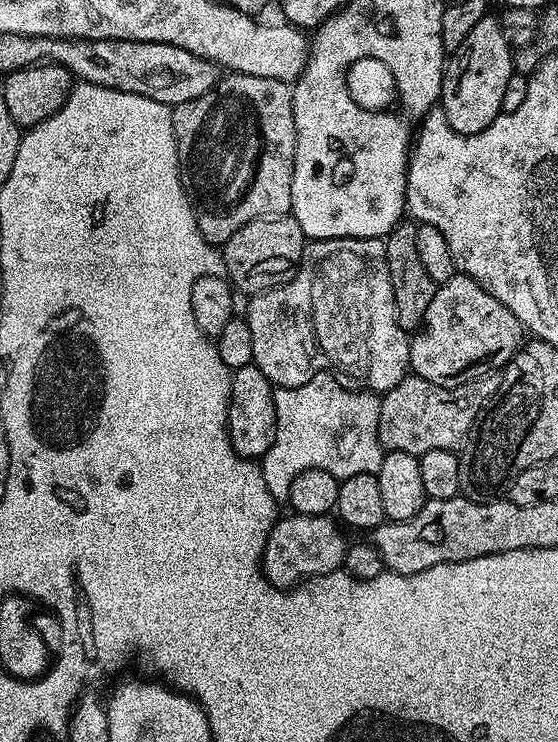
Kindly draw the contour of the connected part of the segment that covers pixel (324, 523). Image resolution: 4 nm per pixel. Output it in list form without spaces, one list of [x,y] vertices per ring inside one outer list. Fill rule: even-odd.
[[[287,515],[277,519],[264,547],[262,571],[275,588],[295,588],[315,576],[339,572],[345,567],[344,556],[350,544],[348,540],[344,541],[345,529],[331,515]]]

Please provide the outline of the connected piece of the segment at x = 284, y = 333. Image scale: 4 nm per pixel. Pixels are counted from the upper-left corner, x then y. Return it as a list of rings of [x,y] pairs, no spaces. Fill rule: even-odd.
[[[335,236],[329,240],[313,240],[305,243],[304,253],[294,275],[285,284],[277,284],[274,288],[267,288],[264,292],[259,292],[257,296],[251,297],[247,302],[249,304],[246,319],[254,342],[252,363],[258,370],[262,370],[262,374],[266,374],[266,378],[273,386],[297,388],[302,386],[302,382],[310,382],[310,378],[314,378],[317,372],[327,372],[335,374],[345,381],[353,380],[353,382],[348,382],[355,385],[357,389],[383,394],[394,386],[398,386],[398,382],[402,382],[404,377],[409,375],[410,336],[398,322],[398,314],[394,306],[394,286],[390,282],[390,266],[386,266],[386,246],[383,239],[362,238],[357,240],[354,236]]]

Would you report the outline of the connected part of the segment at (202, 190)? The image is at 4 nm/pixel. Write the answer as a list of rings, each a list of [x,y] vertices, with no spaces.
[[[241,72],[221,75],[219,82],[210,90],[206,90],[206,94],[202,94],[202,98],[194,98],[190,102],[182,102],[172,108],[172,125],[180,159],[180,181],[184,187],[184,193],[188,195],[188,201],[192,203],[192,209],[198,222],[198,230],[210,243],[223,246],[233,234],[242,230],[242,226],[246,226],[250,222],[263,220],[270,216],[286,216],[291,213],[290,186],[294,182],[296,131],[294,130],[294,106],[292,105],[292,90],[289,81],[278,78],[258,78],[254,74],[242,74]]]

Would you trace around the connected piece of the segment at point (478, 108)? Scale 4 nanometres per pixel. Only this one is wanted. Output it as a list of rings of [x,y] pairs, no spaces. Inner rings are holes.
[[[489,14],[466,34],[466,42],[451,53],[444,70],[444,81],[438,101],[439,111],[443,112],[446,122],[458,134],[478,134],[490,126],[500,115],[502,94],[506,94],[506,82],[514,75],[512,58],[514,49],[508,43],[504,25],[495,15]]]

